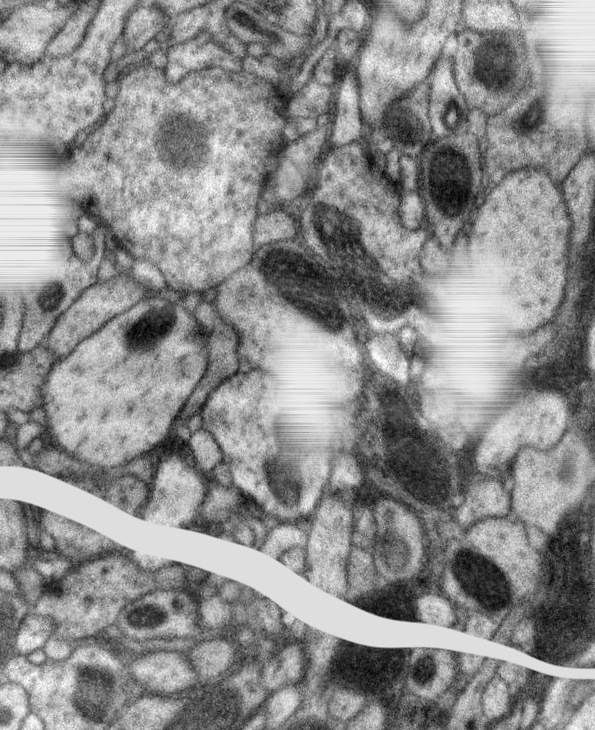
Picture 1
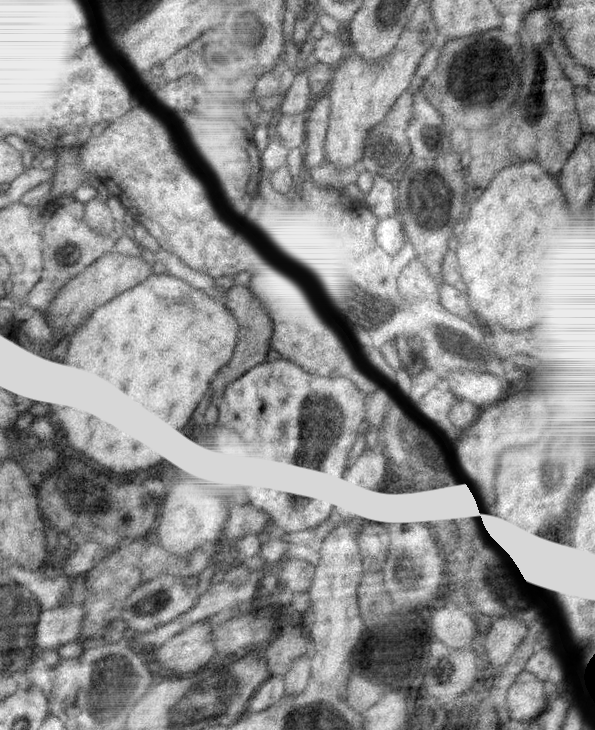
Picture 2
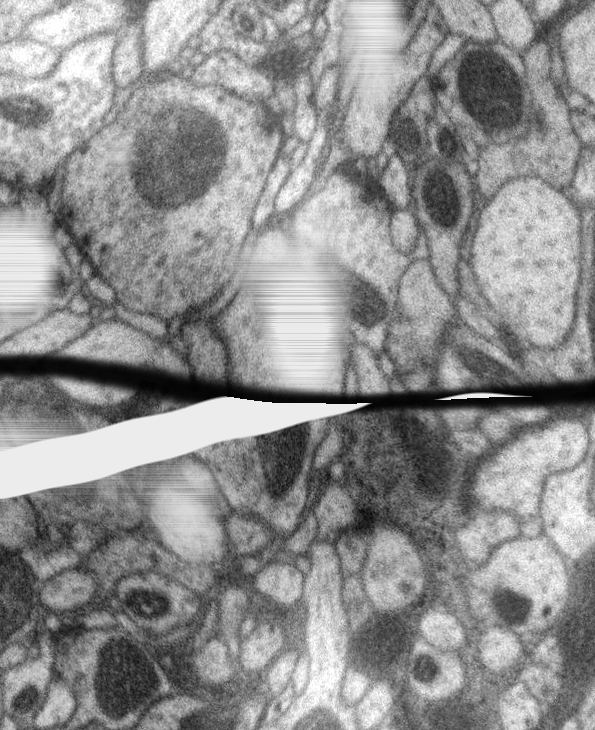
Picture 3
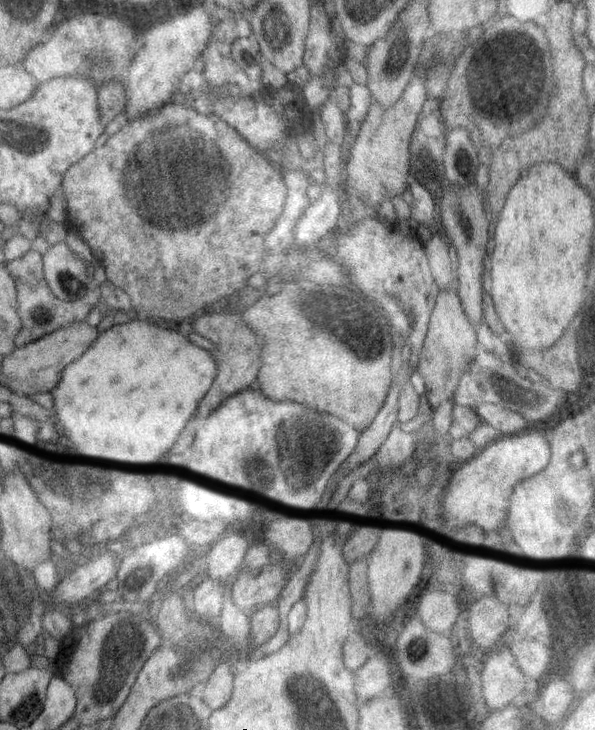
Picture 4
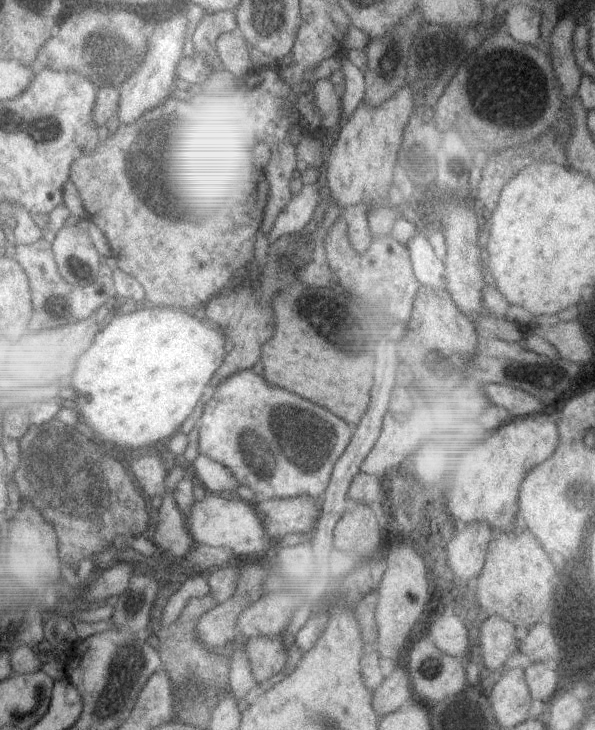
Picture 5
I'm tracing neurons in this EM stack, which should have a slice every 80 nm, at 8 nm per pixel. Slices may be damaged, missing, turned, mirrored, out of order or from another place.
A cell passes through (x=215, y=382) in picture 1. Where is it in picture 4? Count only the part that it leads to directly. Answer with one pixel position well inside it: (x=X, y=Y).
(x=238, y=345)

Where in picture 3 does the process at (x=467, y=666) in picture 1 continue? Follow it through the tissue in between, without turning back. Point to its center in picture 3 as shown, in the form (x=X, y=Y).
(x=501, y=651)

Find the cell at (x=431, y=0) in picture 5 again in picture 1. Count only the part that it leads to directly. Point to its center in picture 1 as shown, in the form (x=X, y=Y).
(x=485, y=11)

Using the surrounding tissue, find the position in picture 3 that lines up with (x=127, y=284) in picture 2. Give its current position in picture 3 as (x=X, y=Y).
(x=75, y=332)

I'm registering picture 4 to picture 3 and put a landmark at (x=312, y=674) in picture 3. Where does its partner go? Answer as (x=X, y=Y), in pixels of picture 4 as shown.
(x=303, y=632)

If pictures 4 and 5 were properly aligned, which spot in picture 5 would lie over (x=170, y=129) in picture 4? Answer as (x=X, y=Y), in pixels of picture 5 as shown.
(x=167, y=122)

